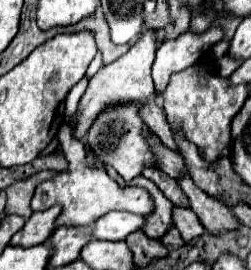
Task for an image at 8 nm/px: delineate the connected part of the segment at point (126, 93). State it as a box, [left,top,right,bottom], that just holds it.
[72,30,178,150]

